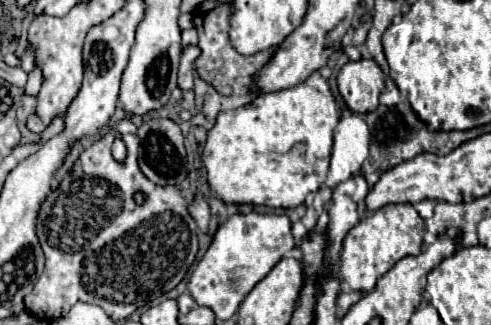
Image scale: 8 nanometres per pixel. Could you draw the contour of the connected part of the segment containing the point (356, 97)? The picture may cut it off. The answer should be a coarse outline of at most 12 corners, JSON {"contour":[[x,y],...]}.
{"contour":[[374,60],[348,62],[338,74],[346,108],[372,112],[384,88]]}

